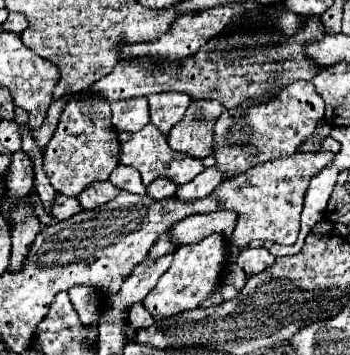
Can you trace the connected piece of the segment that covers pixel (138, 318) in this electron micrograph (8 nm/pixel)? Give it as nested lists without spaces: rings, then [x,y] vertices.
[[[142,303],[132,305],[132,311],[130,311],[128,321],[132,323],[132,327],[134,327],[134,329],[140,329],[140,327],[150,327],[150,325],[154,323],[152,315],[150,315],[150,313],[142,307]]]

